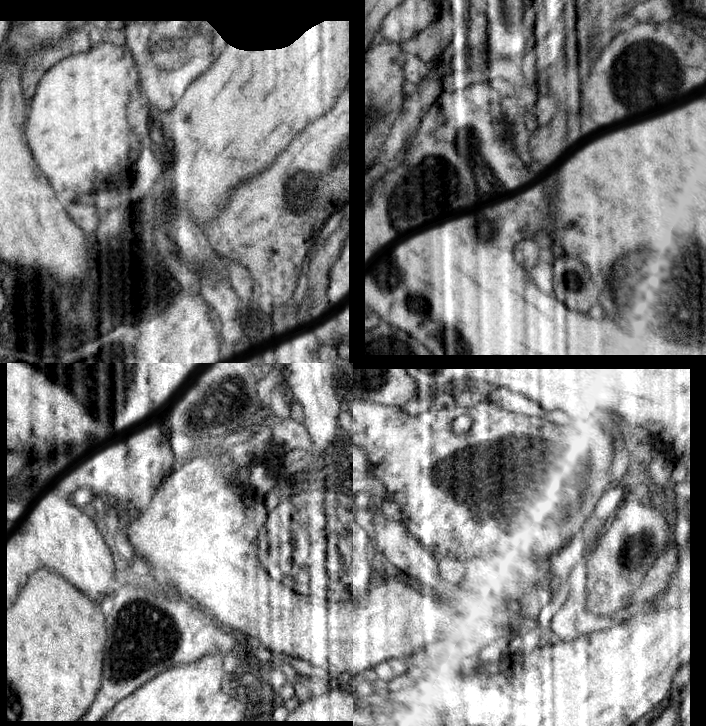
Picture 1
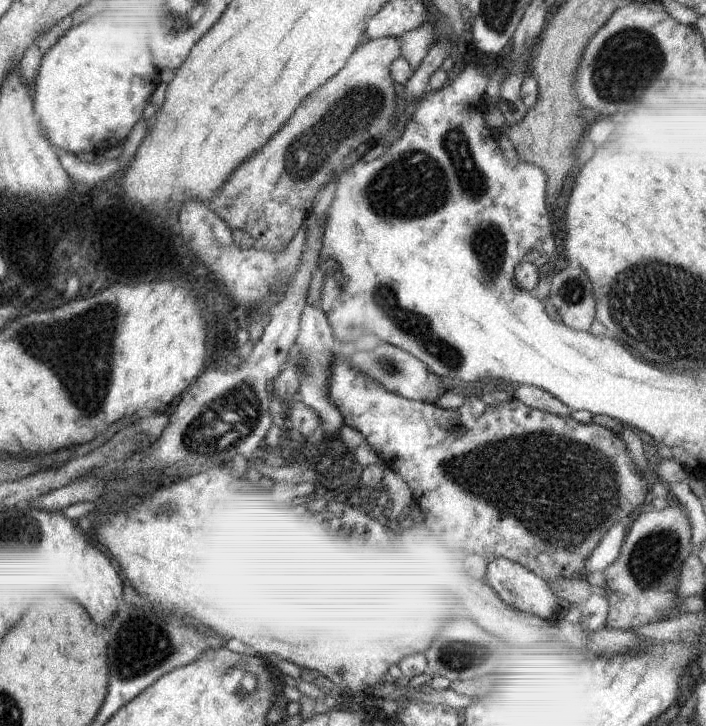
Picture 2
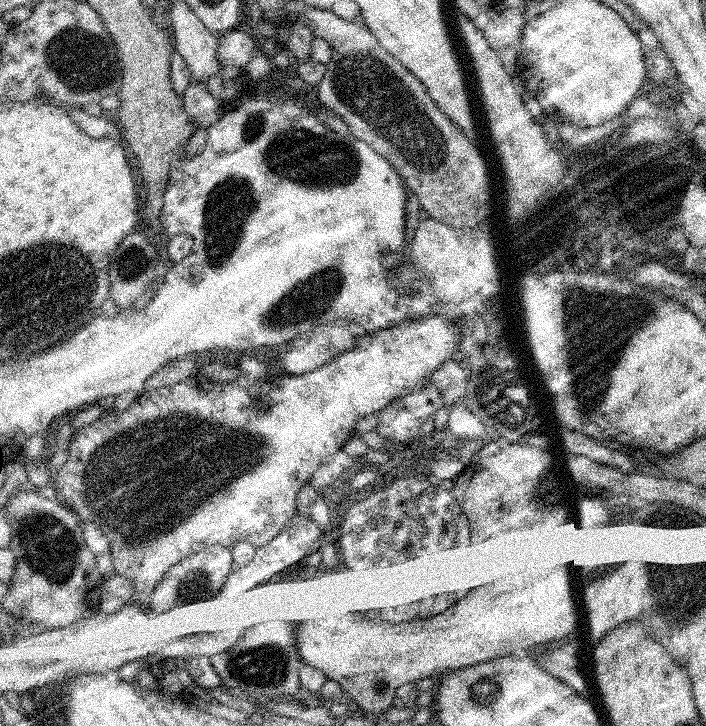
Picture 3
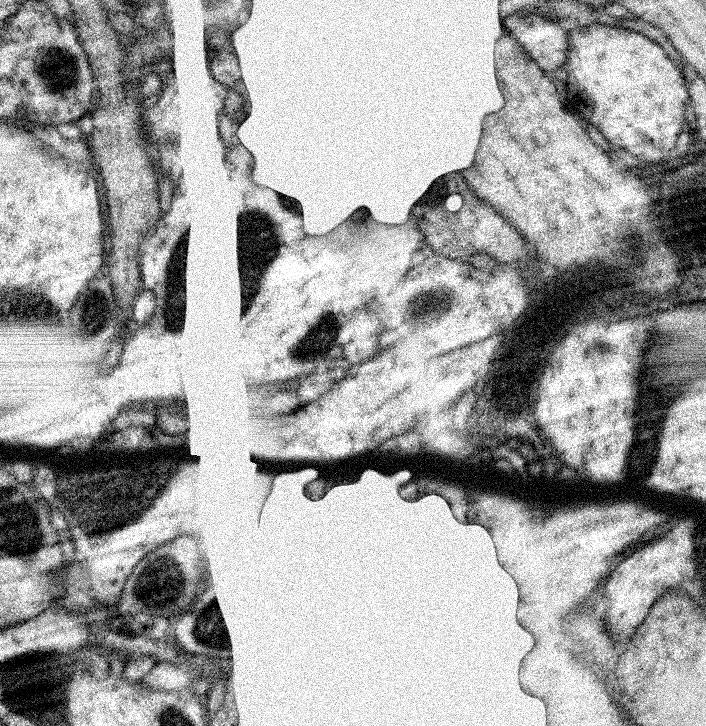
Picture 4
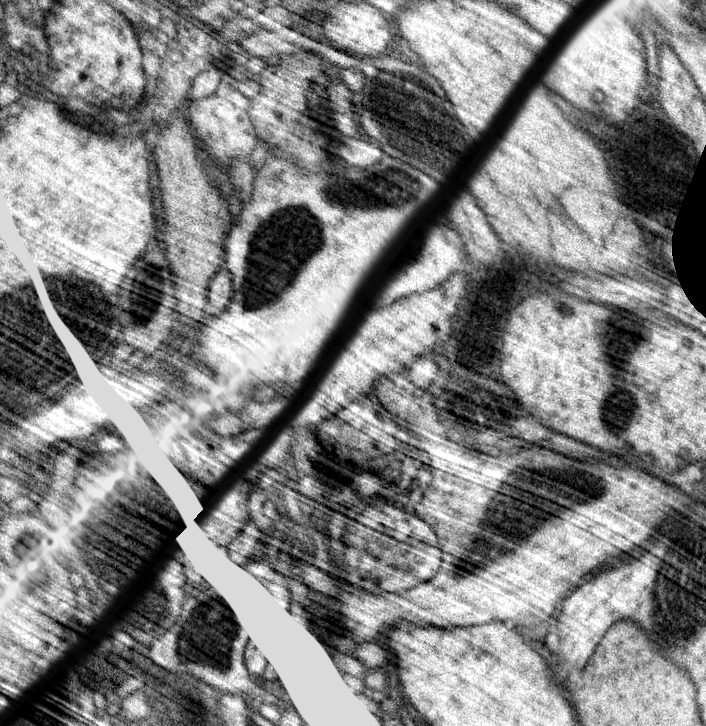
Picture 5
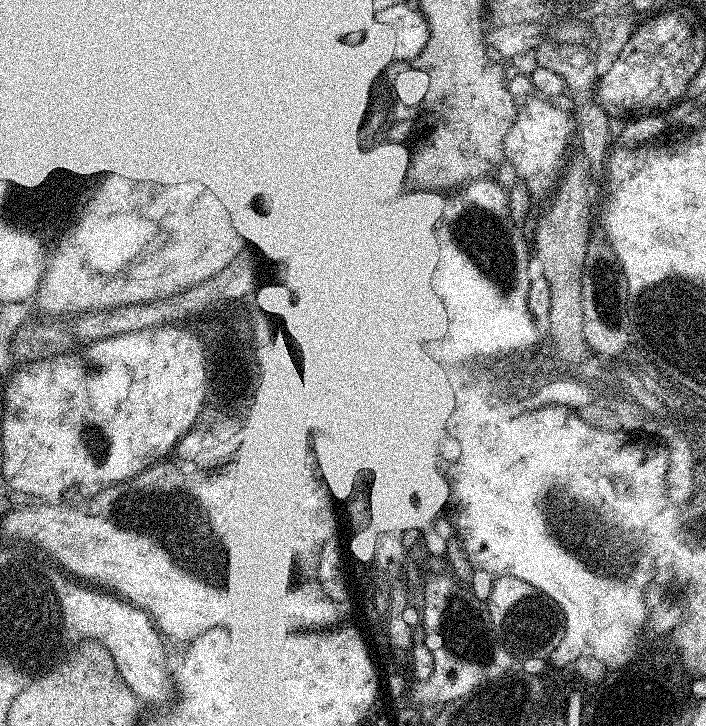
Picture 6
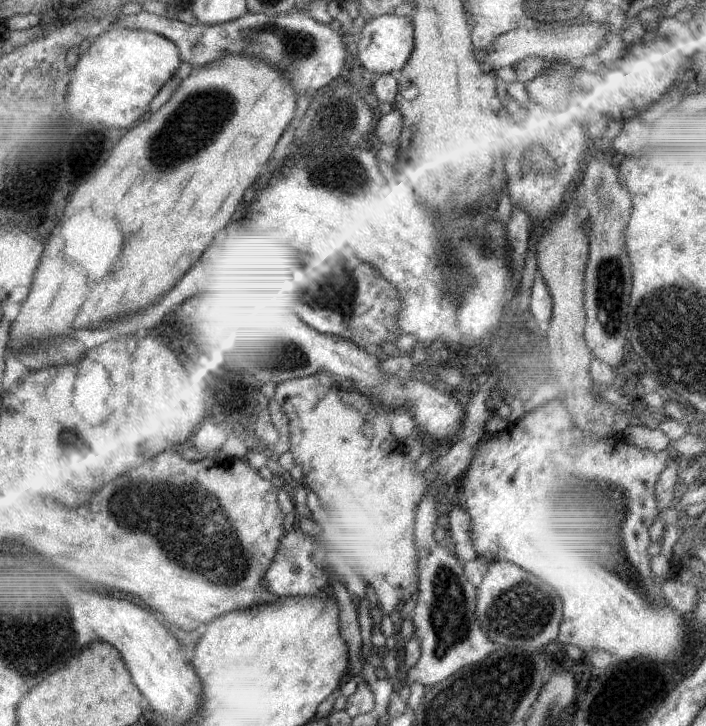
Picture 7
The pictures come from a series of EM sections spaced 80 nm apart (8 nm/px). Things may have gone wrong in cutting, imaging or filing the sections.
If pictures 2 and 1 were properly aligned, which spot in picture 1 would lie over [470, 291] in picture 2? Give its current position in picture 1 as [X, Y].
[470, 277]

